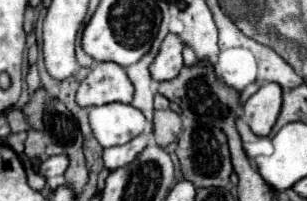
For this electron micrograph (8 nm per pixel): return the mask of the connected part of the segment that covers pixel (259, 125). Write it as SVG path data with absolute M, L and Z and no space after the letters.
M265 83L245 105L243 117L251 131L259 137L271 133L273 123L281 111L281 87L277 83Z

